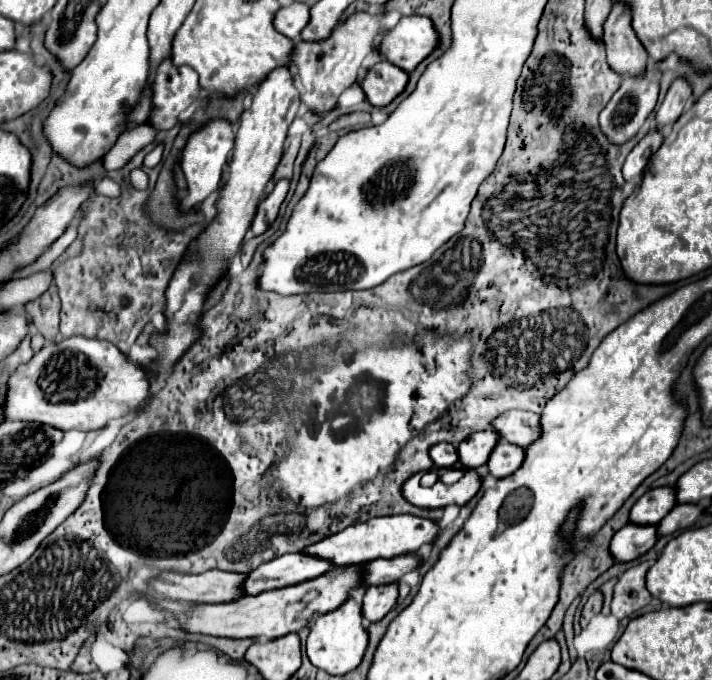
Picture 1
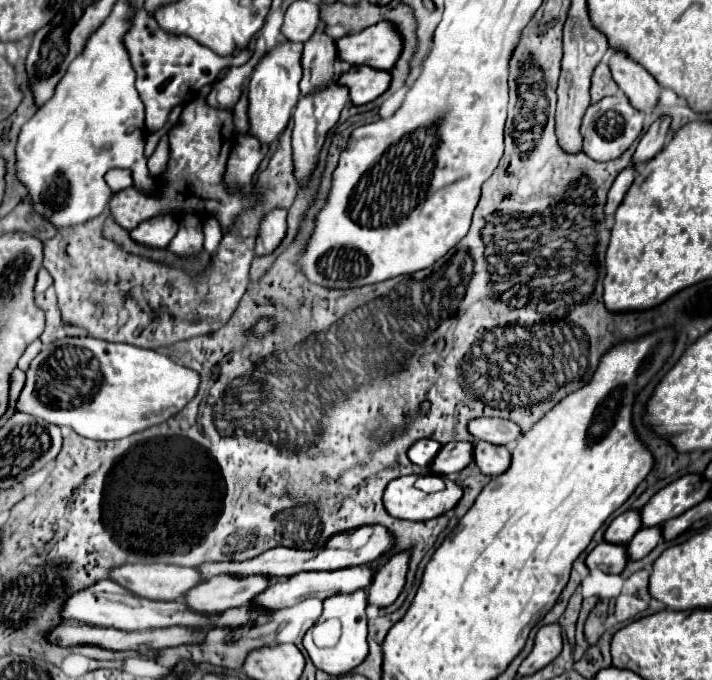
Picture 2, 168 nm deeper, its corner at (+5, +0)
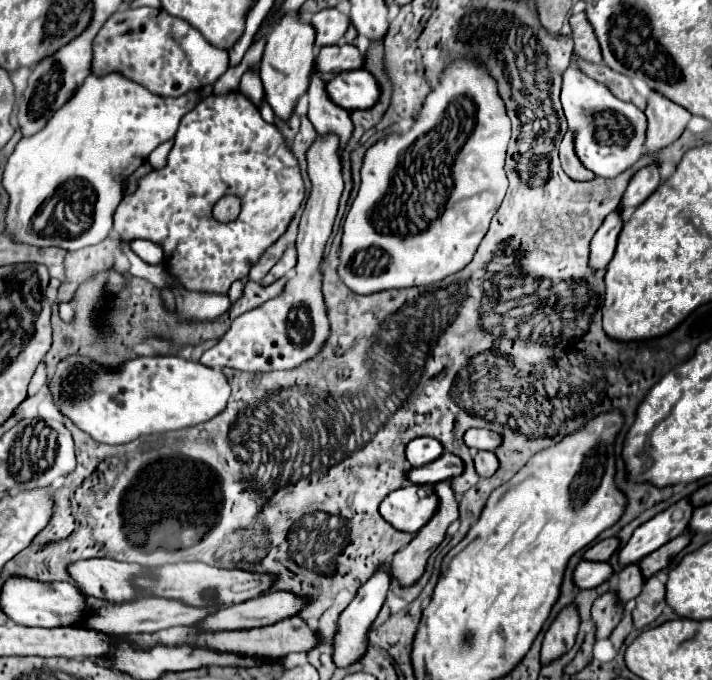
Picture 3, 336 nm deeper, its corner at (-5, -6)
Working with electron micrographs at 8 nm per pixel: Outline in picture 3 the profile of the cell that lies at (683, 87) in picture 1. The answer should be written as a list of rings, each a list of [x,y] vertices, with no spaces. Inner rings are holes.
[[[656,164],[638,170],[634,174],[634,178],[630,180],[628,190],[622,198],[622,204],[620,204],[622,216],[636,210],[658,186],[660,186],[660,176],[658,176],[658,166]]]

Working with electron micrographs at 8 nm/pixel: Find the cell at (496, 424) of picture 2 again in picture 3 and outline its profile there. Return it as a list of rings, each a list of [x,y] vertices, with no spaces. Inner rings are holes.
[[[470,428],[464,434],[464,444],[468,448],[476,448],[476,450],[496,450],[502,442],[502,436],[484,428]]]

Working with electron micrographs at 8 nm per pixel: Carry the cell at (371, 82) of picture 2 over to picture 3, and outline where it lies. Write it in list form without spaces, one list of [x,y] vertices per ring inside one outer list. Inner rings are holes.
[[[348,70],[326,82],[330,100],[346,110],[372,108],[380,96],[376,78],[366,70]]]

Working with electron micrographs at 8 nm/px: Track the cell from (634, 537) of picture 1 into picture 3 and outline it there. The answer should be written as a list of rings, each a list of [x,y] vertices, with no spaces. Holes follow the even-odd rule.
[[[582,560],[574,570],[574,586],[580,590],[594,588],[612,576],[612,568],[606,562],[586,562]]]

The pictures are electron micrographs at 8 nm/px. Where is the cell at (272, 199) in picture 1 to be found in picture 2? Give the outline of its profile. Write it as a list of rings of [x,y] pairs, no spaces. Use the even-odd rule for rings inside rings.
[[[274,208],[260,220],[260,232],[256,236],[256,254],[272,252],[286,234],[286,212]]]

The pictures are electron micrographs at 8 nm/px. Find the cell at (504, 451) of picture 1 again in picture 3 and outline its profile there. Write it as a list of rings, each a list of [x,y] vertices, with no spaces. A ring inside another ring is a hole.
[[[478,452],[474,456],[474,468],[480,478],[490,478],[498,470],[498,458],[494,452]]]

